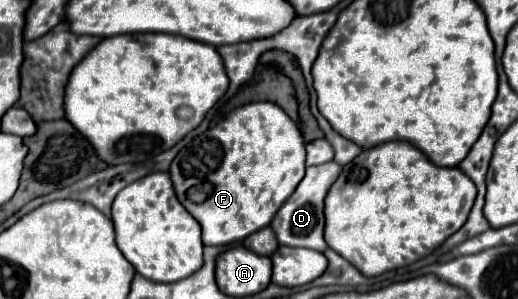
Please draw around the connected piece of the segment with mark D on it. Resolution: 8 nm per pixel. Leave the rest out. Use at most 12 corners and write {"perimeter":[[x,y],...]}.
{"perimeter":[[335,161],[307,167],[271,221],[281,245],[325,251]]}

